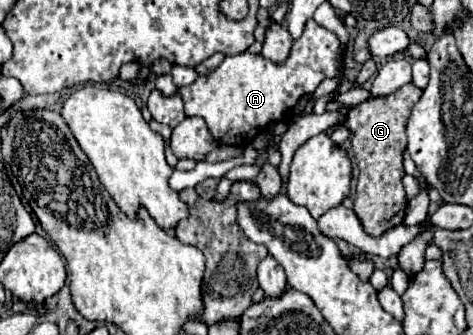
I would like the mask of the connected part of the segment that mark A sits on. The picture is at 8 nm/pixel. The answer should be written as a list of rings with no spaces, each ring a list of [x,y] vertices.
[[[311,18],[307,20],[301,38],[293,42],[285,62],[269,62],[263,54],[251,52],[227,56],[211,74],[199,76],[189,86],[181,86],[179,94],[185,104],[185,114],[203,118],[219,144],[241,146],[275,122],[287,120],[299,100],[313,94],[323,80],[337,78],[345,72],[347,66],[341,58],[339,36]]]

